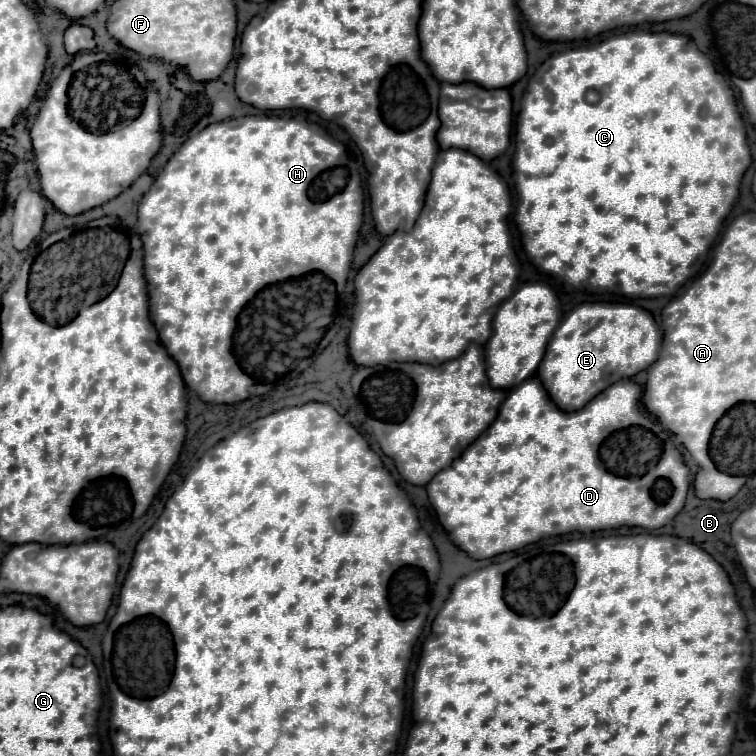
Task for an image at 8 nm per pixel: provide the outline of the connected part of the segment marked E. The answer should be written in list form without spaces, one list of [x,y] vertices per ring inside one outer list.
[[[582,303],[554,331],[536,371],[560,411],[578,411],[608,385],[630,379],[658,357],[662,335],[652,315],[628,303]]]

